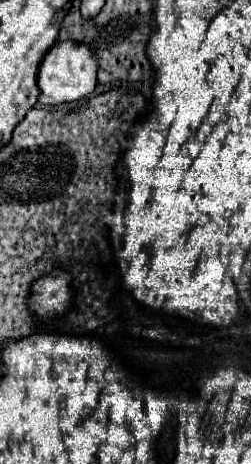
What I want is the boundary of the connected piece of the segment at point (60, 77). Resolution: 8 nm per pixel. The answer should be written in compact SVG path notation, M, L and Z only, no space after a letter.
M55 41L53 47L45 53L39 65L37 73L37 85L39 85L39 103L43 105L59 105L59 103L71 103L79 101L93 93L97 85L97 65L93 53L75 41Z

